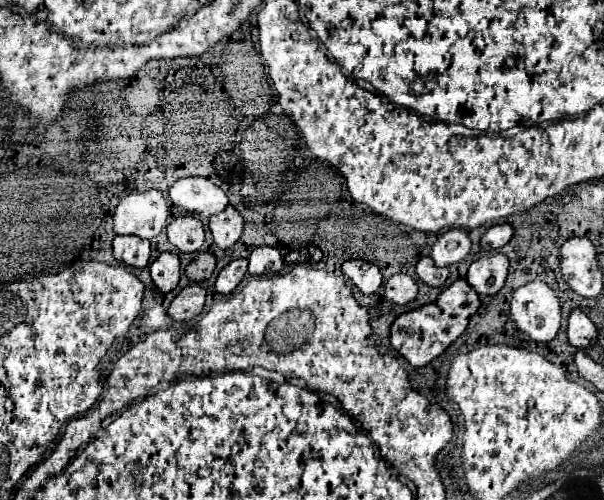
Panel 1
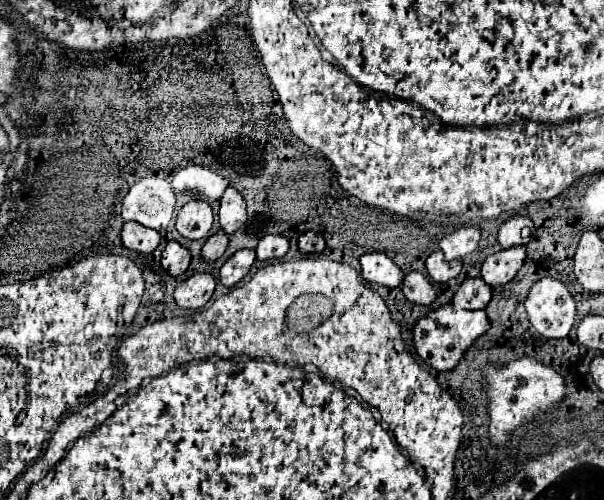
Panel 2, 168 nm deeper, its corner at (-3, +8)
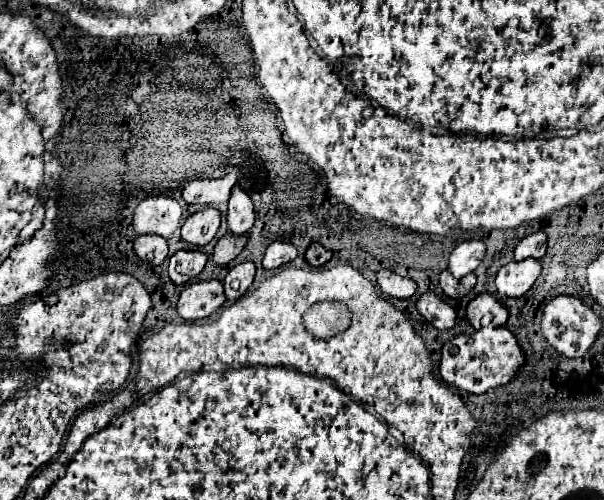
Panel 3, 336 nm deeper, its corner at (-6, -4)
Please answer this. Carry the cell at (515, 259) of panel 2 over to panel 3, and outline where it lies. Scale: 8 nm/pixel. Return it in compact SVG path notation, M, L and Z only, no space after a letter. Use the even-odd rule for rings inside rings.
M524 260L524 262L510 262L500 268L496 276L496 288L502 296L520 298L524 296L540 276L540 262L538 260Z

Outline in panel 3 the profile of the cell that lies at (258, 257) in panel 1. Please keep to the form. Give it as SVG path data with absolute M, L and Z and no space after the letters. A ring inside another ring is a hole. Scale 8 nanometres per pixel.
M272 242L268 248L266 248L266 254L264 254L264 260L262 260L262 266L266 270L272 270L272 268L280 268L288 262L292 262L296 258L298 250L288 244L288 242Z

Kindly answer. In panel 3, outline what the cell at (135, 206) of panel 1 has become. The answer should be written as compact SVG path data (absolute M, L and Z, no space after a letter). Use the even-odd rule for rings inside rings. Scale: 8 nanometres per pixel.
M150 196L136 206L132 224L138 234L158 234L162 238L170 238L180 224L180 216L182 208L178 200L170 196Z

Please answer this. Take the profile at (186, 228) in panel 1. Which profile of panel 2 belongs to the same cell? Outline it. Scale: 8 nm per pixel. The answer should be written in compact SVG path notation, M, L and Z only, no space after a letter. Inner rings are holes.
M191 200L177 214L177 232L189 240L201 240L207 236L211 224L213 212L205 200Z

